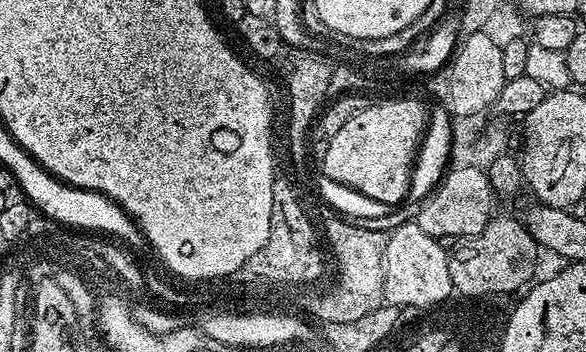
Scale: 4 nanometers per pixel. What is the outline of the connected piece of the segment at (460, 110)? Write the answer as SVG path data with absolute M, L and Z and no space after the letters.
M490 31L469 32L460 39L449 63L447 72L446 107L452 117L482 116L494 105L501 94L501 86L507 79L501 63L502 43L490 36Z

